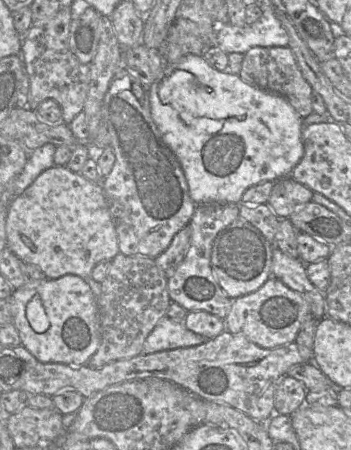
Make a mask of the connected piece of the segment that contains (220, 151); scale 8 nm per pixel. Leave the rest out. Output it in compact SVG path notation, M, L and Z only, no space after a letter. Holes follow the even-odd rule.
M188 54L179 60L166 63L160 76L148 87L151 117L156 124L163 141L171 149L178 159L184 172L189 195L195 204L205 203L235 203L240 204L243 193L251 186L258 185L266 181L277 181L291 176L295 166L304 155L304 145L302 140L303 124L302 119L288 100L276 93L263 90L242 80L239 75L227 71L218 71L210 66L202 55ZM244 115L245 119L240 121L237 116Z

